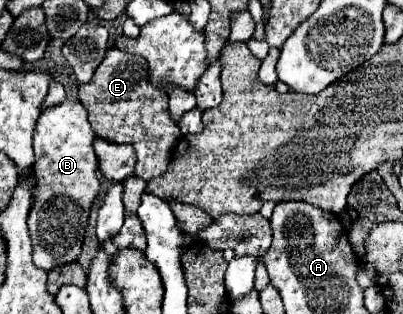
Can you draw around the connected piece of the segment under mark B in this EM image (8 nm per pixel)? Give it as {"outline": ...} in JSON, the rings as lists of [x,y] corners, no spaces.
{"outline":[[[66,98],[60,106],[40,114],[34,130],[34,172],[38,186],[34,188],[34,204],[30,208],[28,228],[32,238],[32,262],[42,270],[74,262],[80,254],[90,204],[100,190],[96,178],[98,160],[92,150],[94,132],[86,120],[86,110],[76,98]]]}

